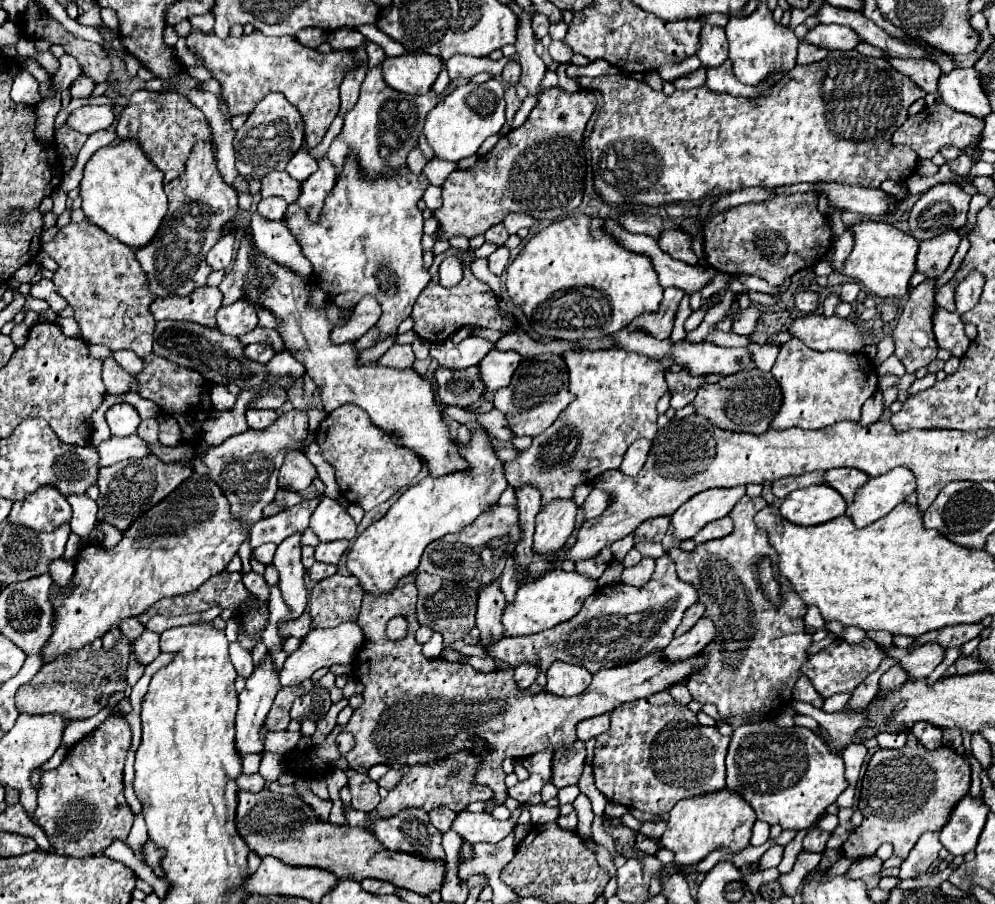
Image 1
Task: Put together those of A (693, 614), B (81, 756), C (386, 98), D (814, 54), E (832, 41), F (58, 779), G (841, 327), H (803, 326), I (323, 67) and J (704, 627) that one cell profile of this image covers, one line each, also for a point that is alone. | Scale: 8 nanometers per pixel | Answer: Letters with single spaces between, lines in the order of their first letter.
A
B F
C
D
E
G H
I
J

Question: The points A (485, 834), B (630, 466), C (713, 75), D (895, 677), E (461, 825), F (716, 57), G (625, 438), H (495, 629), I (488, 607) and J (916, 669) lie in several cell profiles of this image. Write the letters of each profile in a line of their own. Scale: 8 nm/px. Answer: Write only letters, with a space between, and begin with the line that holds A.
A E
B
C
D
F
G
H I
J

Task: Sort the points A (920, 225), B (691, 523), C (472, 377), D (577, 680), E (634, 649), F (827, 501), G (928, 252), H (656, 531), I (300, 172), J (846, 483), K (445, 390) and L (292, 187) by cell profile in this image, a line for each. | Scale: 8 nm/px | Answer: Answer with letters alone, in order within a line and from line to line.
A
B
C K
D
E
F
G
H
I
J
L

